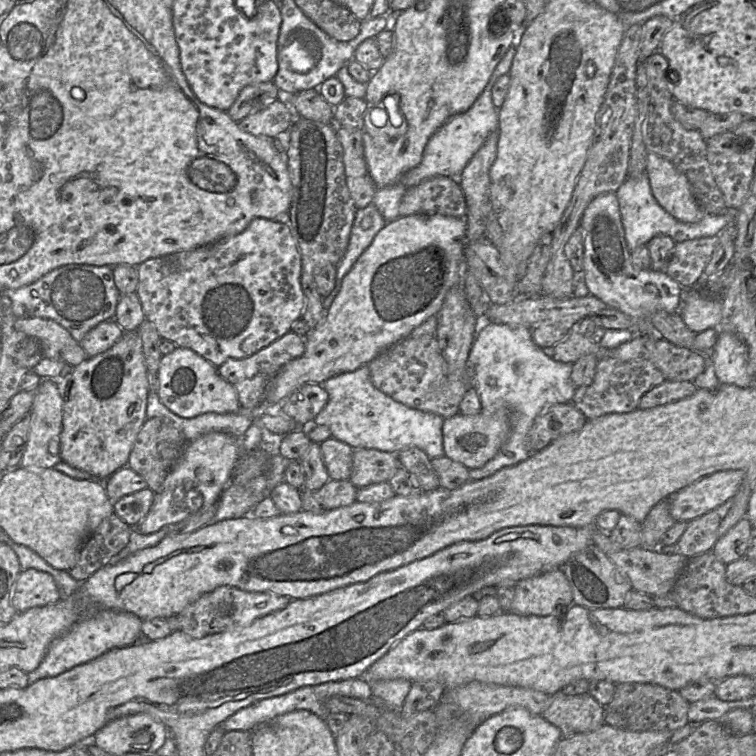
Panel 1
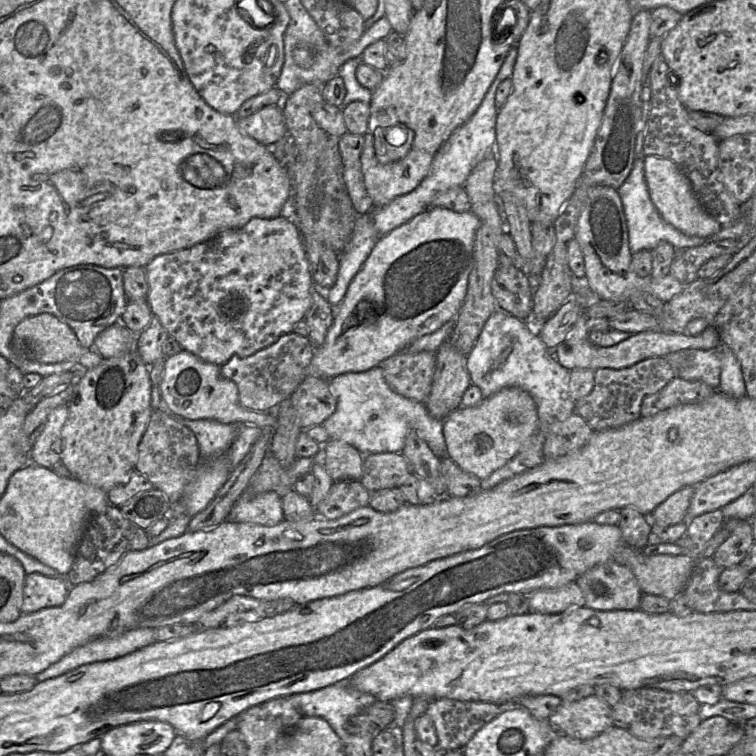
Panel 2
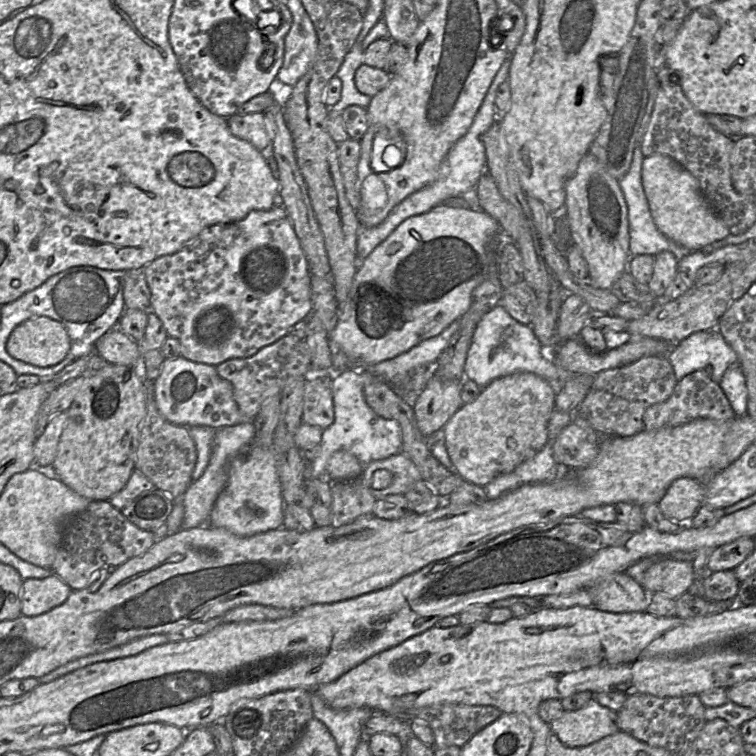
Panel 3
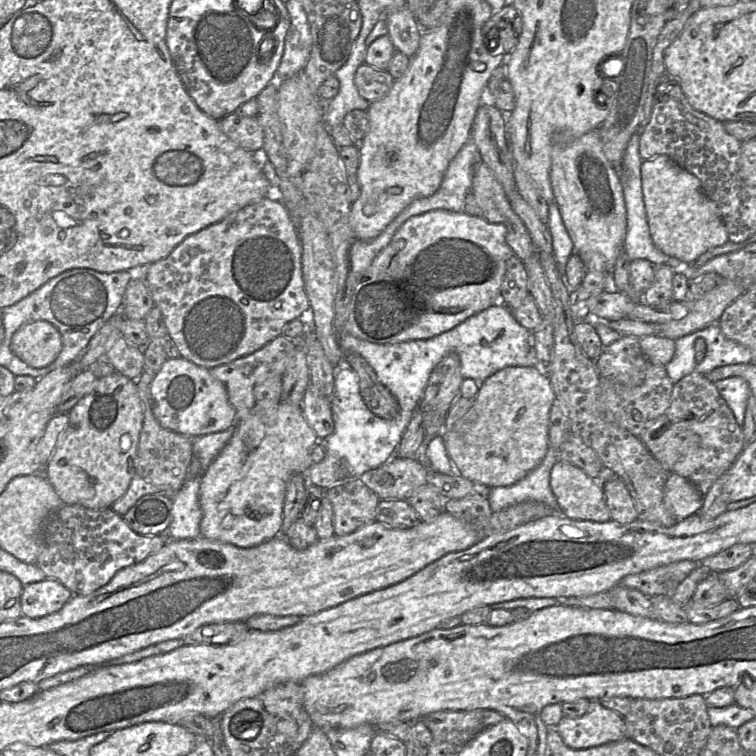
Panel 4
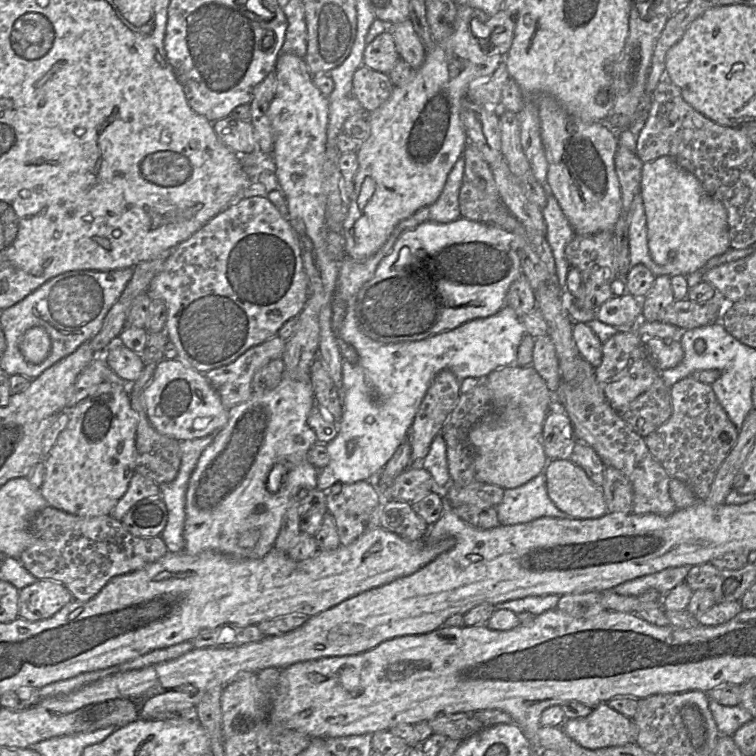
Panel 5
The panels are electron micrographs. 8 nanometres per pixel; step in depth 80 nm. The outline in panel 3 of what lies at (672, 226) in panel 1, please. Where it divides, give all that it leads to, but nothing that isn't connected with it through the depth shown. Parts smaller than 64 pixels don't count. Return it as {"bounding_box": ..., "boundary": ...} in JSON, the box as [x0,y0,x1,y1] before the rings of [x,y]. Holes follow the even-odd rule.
{"bounding_box":[619,145,691,261],"boundary":[[[637,145],[634,149],[631,166],[628,172],[619,179],[619,185],[626,201],[628,210],[630,255],[637,256],[641,254],[649,254],[656,256],[663,251],[669,251],[679,261],[682,257],[690,253],[691,250],[688,250],[668,239],[657,229],[651,216],[649,204],[642,185],[642,163],[644,158],[645,157],[641,152],[640,146]]]}

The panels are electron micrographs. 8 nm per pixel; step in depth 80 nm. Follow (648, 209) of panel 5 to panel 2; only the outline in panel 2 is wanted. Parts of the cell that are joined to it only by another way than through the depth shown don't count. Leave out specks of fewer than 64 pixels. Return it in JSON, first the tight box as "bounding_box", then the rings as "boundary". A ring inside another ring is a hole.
{"bounding_box":[643,155,722,237],"boundary":[[[650,155],[643,162],[650,199],[667,223],[688,236],[709,237],[721,230],[722,226],[704,210],[689,179],[673,161]]]}

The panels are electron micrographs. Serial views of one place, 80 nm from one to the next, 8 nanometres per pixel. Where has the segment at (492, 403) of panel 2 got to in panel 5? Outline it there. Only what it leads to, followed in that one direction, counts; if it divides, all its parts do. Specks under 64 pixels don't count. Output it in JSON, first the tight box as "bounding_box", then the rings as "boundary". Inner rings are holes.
{"bounding_box":[468,365,554,489],"boundary":[[[509,365],[489,373],[481,381],[489,388],[495,409],[468,433],[477,481],[503,489],[517,488],[540,474],[545,466],[543,424],[553,408],[554,395],[533,366]]]}

